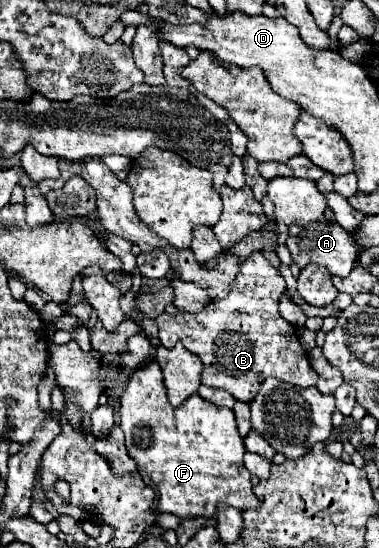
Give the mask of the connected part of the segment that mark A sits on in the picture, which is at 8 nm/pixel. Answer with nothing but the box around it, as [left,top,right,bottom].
[287,218,359,276]

